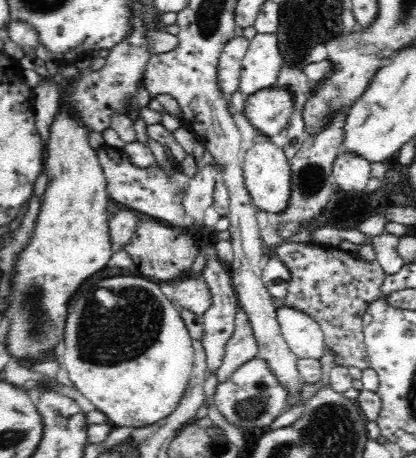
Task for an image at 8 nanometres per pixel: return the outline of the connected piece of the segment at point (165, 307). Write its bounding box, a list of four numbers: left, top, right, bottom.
[62,275,194,427]

